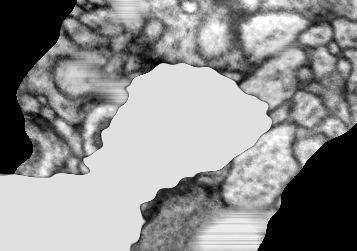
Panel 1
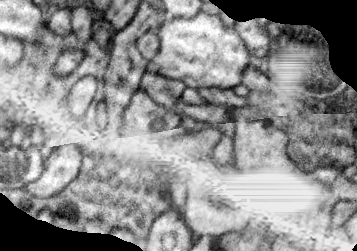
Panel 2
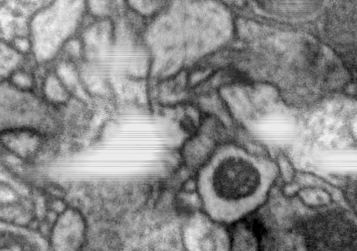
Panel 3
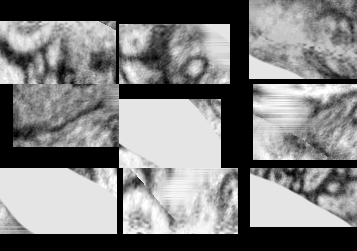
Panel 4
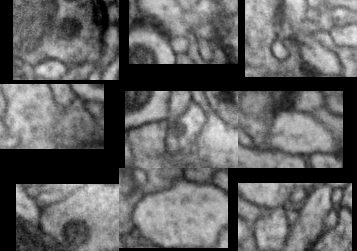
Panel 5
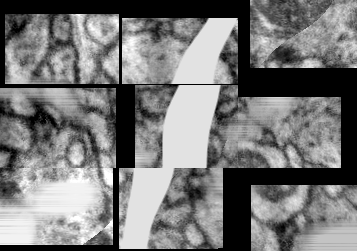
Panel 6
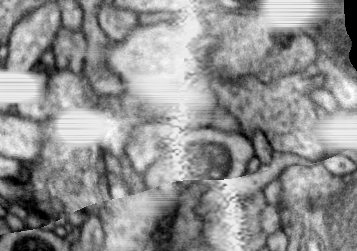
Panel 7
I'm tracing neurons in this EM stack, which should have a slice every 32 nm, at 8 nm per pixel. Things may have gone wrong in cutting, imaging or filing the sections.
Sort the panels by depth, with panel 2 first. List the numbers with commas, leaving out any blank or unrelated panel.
2, 3, 6, 7, 4, 5, 1

